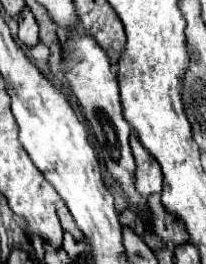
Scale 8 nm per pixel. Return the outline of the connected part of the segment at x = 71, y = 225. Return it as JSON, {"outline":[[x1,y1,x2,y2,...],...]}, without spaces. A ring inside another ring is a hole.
{"outline":[[63,201,57,205,57,213,59,213,59,221,61,221,63,229,67,233,75,235,77,239,83,239,83,233,77,229,77,225,75,225,75,221,73,221,73,217,71,217,71,213,69,213,69,209,67,209,67,205]]}

